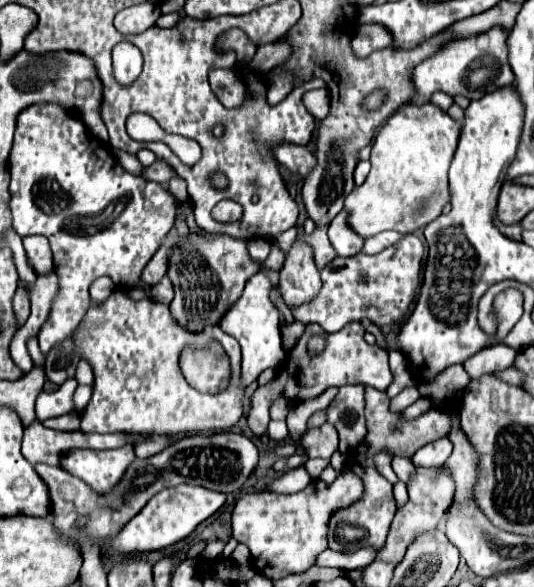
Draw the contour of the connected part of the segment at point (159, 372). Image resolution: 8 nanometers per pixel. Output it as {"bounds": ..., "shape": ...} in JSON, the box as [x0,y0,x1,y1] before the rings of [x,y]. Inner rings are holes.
{"bounds":[72,288,244,438],"shape":[[[116,288],[104,306],[96,310],[92,304],[88,308],[72,336],[80,358],[90,360],[94,368],[94,394],[84,408],[82,432],[132,432],[174,438],[188,432],[228,430],[244,414],[240,344],[218,326],[210,326],[200,334],[188,332],[174,324],[168,306],[150,299],[134,302],[126,290]],[[138,310],[140,314],[136,314]],[[210,340],[222,344],[232,364],[230,386],[216,396],[194,390],[180,370],[180,354],[186,348],[204,348]]]}

